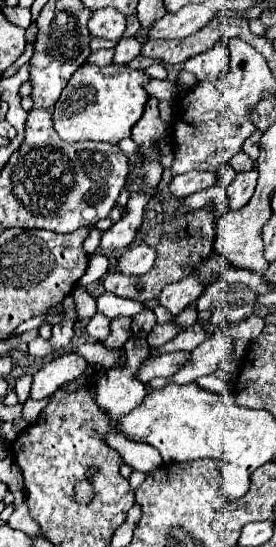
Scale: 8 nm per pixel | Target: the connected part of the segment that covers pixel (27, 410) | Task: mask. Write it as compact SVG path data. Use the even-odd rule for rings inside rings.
M46 396L44 400L28 400L28 402L24 404L22 416L38 416L38 412L42 412L42 410L46 408L46 404L50 402L50 398L52 398L52 396Z

